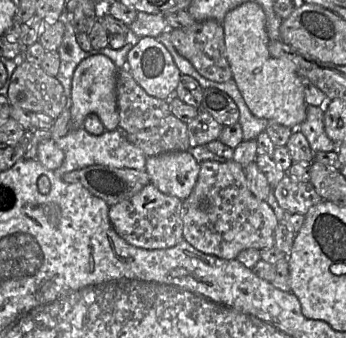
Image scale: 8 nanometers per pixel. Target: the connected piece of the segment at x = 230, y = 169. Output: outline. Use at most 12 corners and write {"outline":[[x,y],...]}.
{"outline":[[233,160],[200,164],[183,238],[235,260],[279,224]]}

